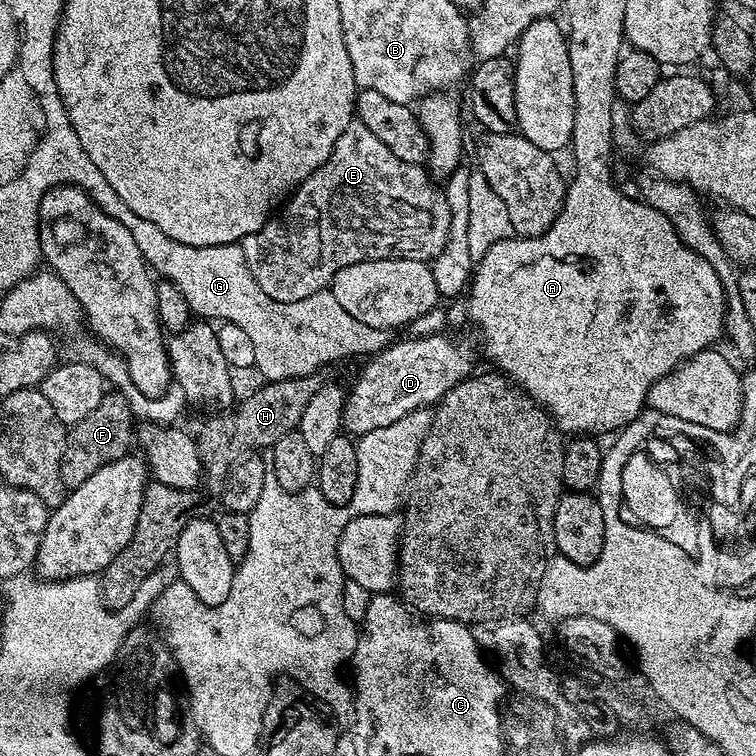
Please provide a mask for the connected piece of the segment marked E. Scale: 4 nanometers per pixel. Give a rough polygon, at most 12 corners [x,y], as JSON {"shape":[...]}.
{"shape":[[360,120],[240,241],[278,302],[431,262],[451,208]]}

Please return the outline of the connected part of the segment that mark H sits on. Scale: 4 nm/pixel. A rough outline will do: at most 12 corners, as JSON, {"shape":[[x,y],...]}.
{"shape":[[316,374],[264,382],[194,436],[204,476],[297,431]]}

